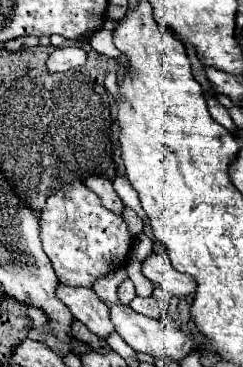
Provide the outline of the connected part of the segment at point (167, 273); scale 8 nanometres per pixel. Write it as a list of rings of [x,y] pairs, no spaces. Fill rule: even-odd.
[[[154,250],[146,260],[142,262],[142,274],[154,282],[154,286],[163,291],[170,292],[174,296],[186,296],[194,292],[192,280],[186,274],[180,274],[174,270],[168,254],[162,250]]]

